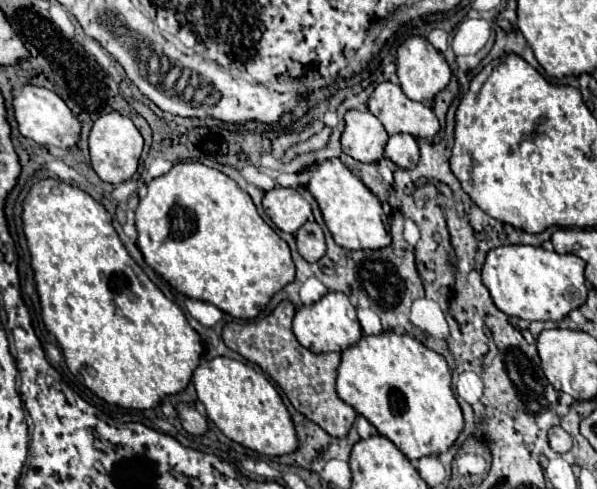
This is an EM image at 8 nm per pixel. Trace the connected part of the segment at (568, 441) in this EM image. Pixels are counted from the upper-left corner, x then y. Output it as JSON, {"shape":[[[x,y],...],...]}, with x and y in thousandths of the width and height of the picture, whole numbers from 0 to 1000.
{"shape":[[[925,871],[918,879],[918,904],[921,904],[921,916],[928,924],[938,924],[938,928],[945,928],[945,924],[951,924],[958,916],[958,896],[938,871]]]}

